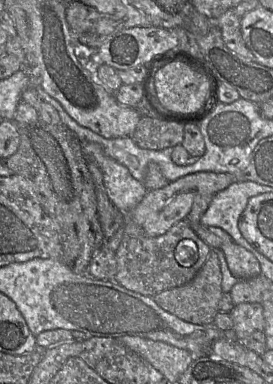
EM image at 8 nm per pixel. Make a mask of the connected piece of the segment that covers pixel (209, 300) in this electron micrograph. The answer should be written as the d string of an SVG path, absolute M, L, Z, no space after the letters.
M211 249L205 263L190 282L164 290L153 296L153 299L162 309L186 322L197 325L211 325L219 312L218 302L222 295L221 281L219 259L216 252Z

